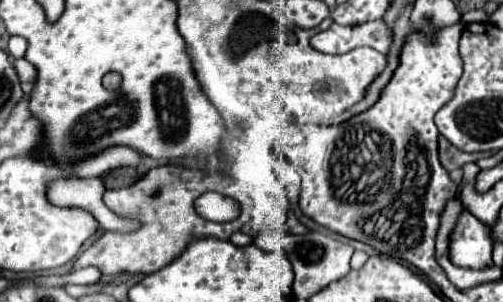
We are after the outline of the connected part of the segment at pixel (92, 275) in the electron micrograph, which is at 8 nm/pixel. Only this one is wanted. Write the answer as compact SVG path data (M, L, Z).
M84 268L80 272L64 276L64 280L70 284L96 284L100 280L100 272L96 268Z

